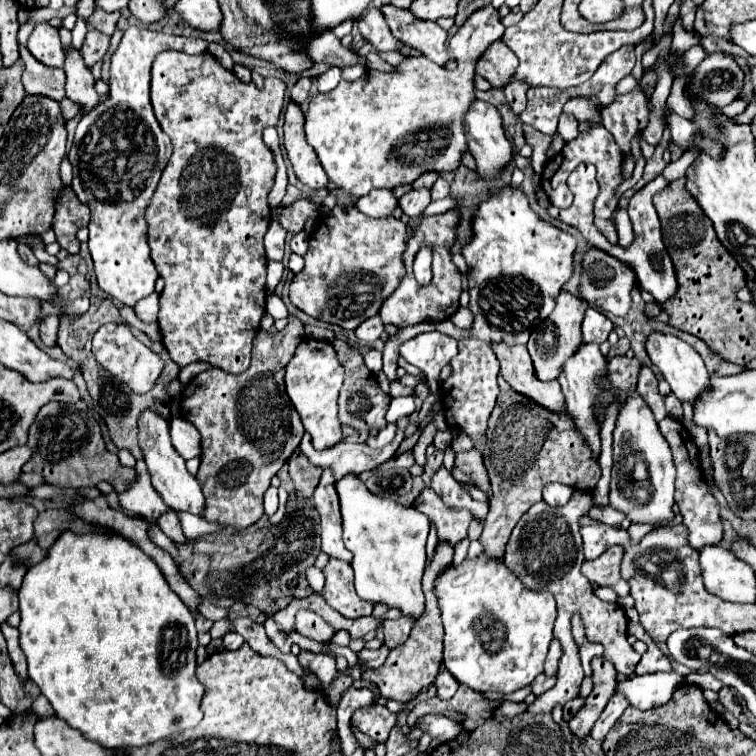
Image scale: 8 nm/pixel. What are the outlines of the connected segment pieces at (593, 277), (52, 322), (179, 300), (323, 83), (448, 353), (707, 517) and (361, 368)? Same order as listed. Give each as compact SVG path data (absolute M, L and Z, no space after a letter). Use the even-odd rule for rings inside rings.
M592 248L586 252L582 268L584 268L582 284L580 284L582 298L586 302L596 304L598 308L614 314L614 316L624 316L630 308L630 290L636 284L636 274L632 272L632 268L628 264L612 258L604 250L598 250L598 248Z
M44 316L40 320L40 338L46 346L56 344L56 334L58 334L58 316Z
M168 50L160 52L154 60L150 102L160 128L174 144L174 154L162 172L144 218L156 270L176 270L176 288L164 286L160 294L158 324L164 336L162 342L168 354L172 354L172 362L180 368L204 360L228 374L242 374L250 366L252 340L266 312L268 260L262 240L272 216L266 198L276 174L272 152L262 142L262 130L278 122L284 90L286 86L278 78L266 78L264 90L258 90L254 82L244 84L234 72L224 70L208 52L188 56ZM188 256L192 256L194 262L190 262Z
M330 68L330 70L326 70L320 78L318 78L318 92L330 92L330 90L334 90L336 86L338 86L338 82L340 82L340 68Z
M438 330L420 334L400 346L400 356L404 356L410 364L420 368L428 382L430 390L434 394L440 392L440 370L450 364L450 360L458 352L458 342L446 334L440 334Z
M666 416L660 422L660 432L672 448L672 456L676 464L676 504L680 506L680 514L684 518L682 524L688 528L688 544L698 552L704 546L716 546L724 536L724 528L720 520L720 504L716 502L716 498L712 496L712 490L708 488L704 480L700 458L698 458L698 446L694 444L690 432L682 426L682 422L670 416Z
M336 340L334 344L334 350L338 354L338 360L340 364L344 366L346 370L346 378L344 378L344 386L340 390L340 398L338 398L338 404L340 404L340 422L346 424L346 426L352 426L356 430L362 430L362 428L376 428L376 430L382 430L386 426L386 420L384 420L384 414L388 410L388 404L390 404L390 398L384 396L384 392L380 390L378 382L376 382L376 376L364 366L364 356L360 354L360 350L356 346L350 346L348 342L344 340Z

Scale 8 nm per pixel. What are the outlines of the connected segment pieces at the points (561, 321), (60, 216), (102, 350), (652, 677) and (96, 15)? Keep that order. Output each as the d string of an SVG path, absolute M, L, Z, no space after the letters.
M562 290L560 296L558 296L558 300L556 300L556 308L552 310L552 314L540 324L538 330L534 330L530 334L528 352L532 356L532 364L534 364L536 376L542 382L556 380L560 376L560 370L562 370L564 362L584 344L584 338L580 334L580 326L582 326L582 318L584 318L586 308L588 308L586 302L582 302L580 298L572 296L570 292Z
M64 186L64 190L58 196L52 224L60 248L68 250L68 254L78 254L80 242L76 238L76 230L88 226L88 220L90 220L90 208L84 206L68 186Z
M104 324L92 340L92 352L96 356L96 360L116 378L124 380L135 394L146 394L148 390L152 390L152 386L156 384L158 376L162 374L164 362L158 354L152 354L150 348L146 348L140 340L134 338L134 334L130 332L130 328L126 324Z
M656 672L646 676L634 676L624 682L618 682L616 692L626 694L630 704L640 710L664 706L676 688L686 684L686 678L678 672Z
M94 10L94 12L92 12L92 16L90 16L86 22L88 22L88 24L92 24L96 30L100 30L100 32L104 32L104 34L110 34L110 36L112 36L114 26L116 26L116 22L118 22L118 18L120 18L120 12L118 12L118 10L116 10L116 12Z

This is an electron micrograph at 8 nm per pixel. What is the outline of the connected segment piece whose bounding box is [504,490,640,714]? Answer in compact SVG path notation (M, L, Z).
M574 490L572 498L564 506L548 506L544 500L534 504L514 526L510 542L506 546L504 554L504 564L532 590L548 590L554 594L558 602L558 616L554 624L554 636L560 640L564 654L560 658L560 670L558 670L558 680L556 684L540 694L530 706L528 712L552 712L556 706L564 706L568 700L576 698L580 692L582 684L582 664L580 664L580 654L578 646L572 640L570 634L570 616L574 612L582 614L584 628L586 628L586 638L590 642L598 642L604 646L604 658L616 666L618 672L632 676L634 668L640 660L640 654L628 644L628 620L626 612L618 604L610 604L600 600L594 594L594 588L586 576L582 576L580 566L584 562L584 552L582 552L582 536L580 536L580 518L586 516L592 510L592 496L590 492L580 492Z

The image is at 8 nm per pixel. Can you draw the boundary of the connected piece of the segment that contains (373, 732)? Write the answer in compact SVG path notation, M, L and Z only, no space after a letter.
M368 706L360 708L352 716L352 726L370 736L376 742L386 742L390 730L398 724L398 714L390 712L386 706Z

